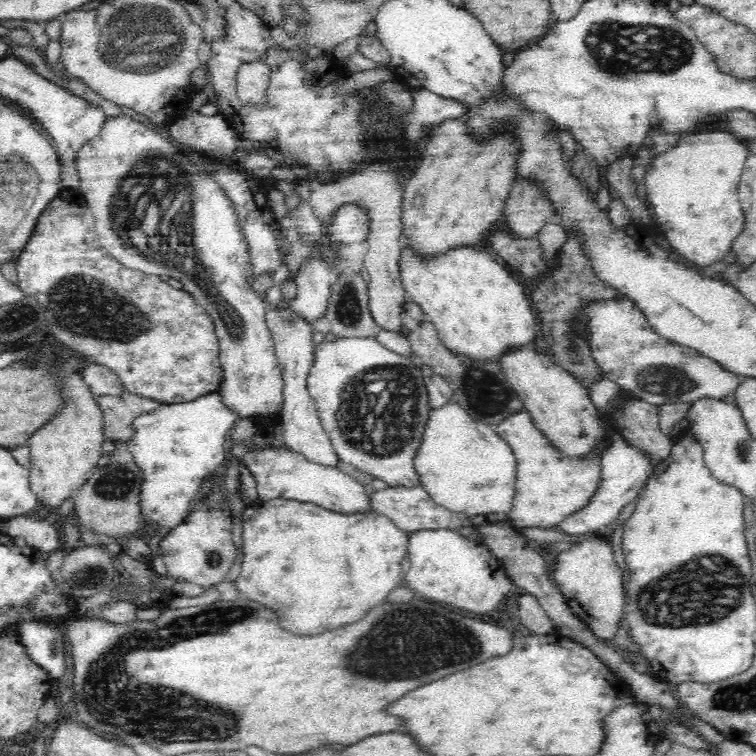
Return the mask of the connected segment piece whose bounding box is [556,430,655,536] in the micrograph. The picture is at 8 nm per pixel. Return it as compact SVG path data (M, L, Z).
M613 430L612 446L606 450L606 454L602 454L600 461L600 486L584 508L571 514L566 520L556 526L558 530L570 534L570 536L580 536L580 534L594 532L598 528L610 524L610 522L616 520L626 504L636 500L638 492L644 488L655 469L652 455L642 449L642 447L628 443L626 437L620 433L620 430Z

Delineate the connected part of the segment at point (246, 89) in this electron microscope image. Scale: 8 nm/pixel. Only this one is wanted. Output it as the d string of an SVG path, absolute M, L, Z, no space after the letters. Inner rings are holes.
M264 59L244 61L236 71L237 96L245 104L264 104L270 65Z

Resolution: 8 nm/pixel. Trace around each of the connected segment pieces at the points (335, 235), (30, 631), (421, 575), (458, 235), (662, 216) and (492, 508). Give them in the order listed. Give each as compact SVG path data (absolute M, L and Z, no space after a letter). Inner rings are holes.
M346 203L339 206L331 219L332 222L328 228L325 229L326 235L332 242L333 247L337 244L352 244L364 242L370 233L370 215L368 209L358 205L358 203Z
M58 615L54 620L21 620L17 624L22 643L32 660L53 676L60 678L66 670L66 654L70 649L66 637L69 616Z
M444 528L409 533L406 556L411 562L403 578L408 589L424 598L456 606L464 612L480 616L494 612L503 606L506 596L515 588L505 568L483 542L466 540L453 530Z
M458 120L440 124L431 134L422 152L422 160L402 188L402 245L421 258L436 258L462 246L483 246L491 230L500 224L504 205L512 188L512 146L508 146L508 142L492 142L492 146L476 150L476 146L468 142L468 134L464 134L464 122Z
M710 132L700 134L694 142L688 140L666 154L658 154L656 162L648 166L643 183L650 208L656 214L657 230L688 262L704 267L722 260L730 252L734 238L740 234L744 216L738 202L738 182L744 160L746 146L738 142L738 137L730 136L728 132Z
M448 402L430 412L414 459L421 485L436 504L484 518L481 525L506 520L515 494L517 458L492 426L473 419L460 404Z

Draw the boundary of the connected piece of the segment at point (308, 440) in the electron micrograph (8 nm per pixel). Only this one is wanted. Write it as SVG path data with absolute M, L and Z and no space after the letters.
M285 303L278 304L276 307L268 307L265 312L265 321L274 341L275 355L284 380L284 402L282 402L278 426L275 427L275 437L281 440L288 449L303 454L306 460L337 468L341 463L340 457L321 425L317 406L308 392L306 383L308 371L313 363L314 329L301 320L297 314L289 312Z

